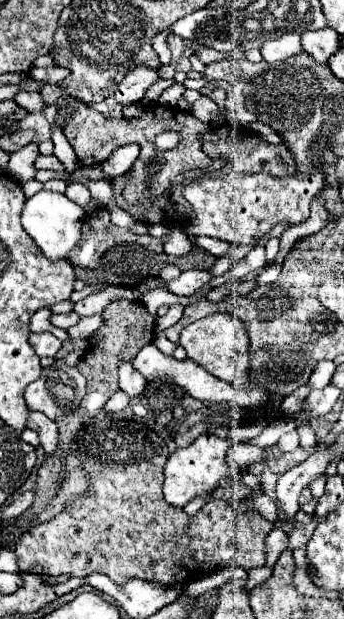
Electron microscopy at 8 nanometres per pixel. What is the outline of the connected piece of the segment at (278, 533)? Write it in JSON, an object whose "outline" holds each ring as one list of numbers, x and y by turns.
{"outline":[[275,525,273,531,267,535,267,565,273,567,285,549,287,549,287,533]]}

